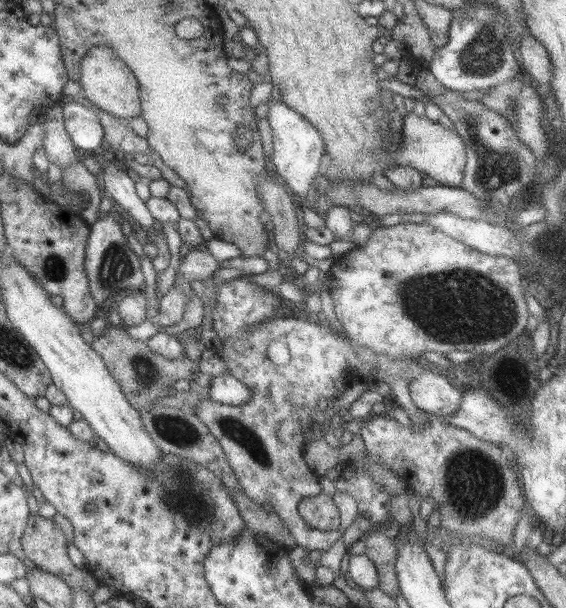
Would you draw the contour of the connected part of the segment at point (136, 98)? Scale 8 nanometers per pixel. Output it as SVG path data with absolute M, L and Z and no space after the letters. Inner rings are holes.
M107 45L91 47L82 58L79 73L79 84L82 93L95 106L101 107L114 117L124 121L141 115L140 90L137 77L129 65L122 61L117 53Z

